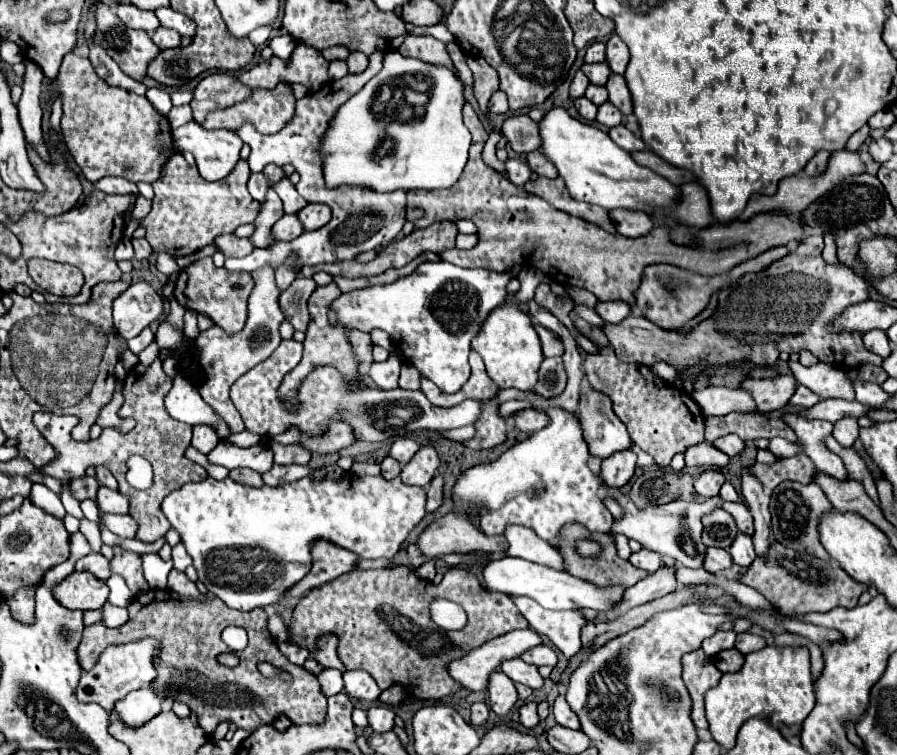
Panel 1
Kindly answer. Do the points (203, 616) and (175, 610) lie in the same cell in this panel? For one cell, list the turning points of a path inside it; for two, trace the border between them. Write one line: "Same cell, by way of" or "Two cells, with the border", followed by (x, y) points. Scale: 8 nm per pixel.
Same cell, by way of (195, 612)

